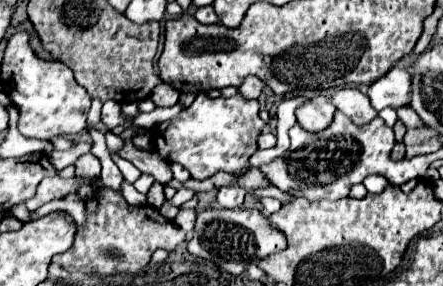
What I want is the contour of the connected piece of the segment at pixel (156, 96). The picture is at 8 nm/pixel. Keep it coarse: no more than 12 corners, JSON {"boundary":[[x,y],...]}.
{"boundary":[[160,83],[150,99],[158,107],[176,105],[180,91]]}

